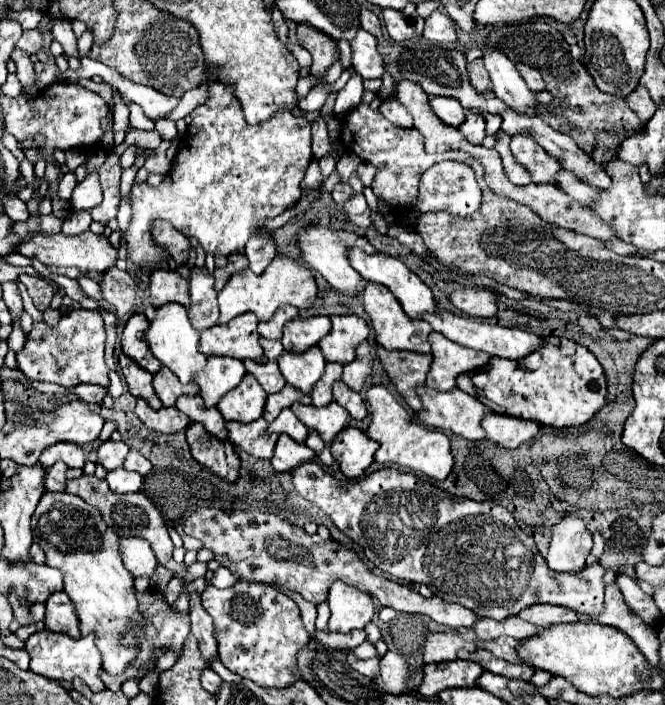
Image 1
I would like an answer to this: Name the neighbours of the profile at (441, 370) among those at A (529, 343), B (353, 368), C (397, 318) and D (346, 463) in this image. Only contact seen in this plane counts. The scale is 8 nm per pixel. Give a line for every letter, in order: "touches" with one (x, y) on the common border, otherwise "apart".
A: touches (461, 345)
B: apart
C: touches (429, 342)
D: apart

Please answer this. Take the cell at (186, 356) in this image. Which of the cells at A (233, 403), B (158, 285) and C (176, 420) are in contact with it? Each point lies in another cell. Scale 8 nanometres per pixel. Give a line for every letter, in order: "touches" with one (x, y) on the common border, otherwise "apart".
A: apart
B: touches (172, 302)
C: apart

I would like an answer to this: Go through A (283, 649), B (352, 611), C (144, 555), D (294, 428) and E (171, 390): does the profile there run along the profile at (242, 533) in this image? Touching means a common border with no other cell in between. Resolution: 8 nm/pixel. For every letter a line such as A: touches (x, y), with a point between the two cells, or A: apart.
A: touches (255, 581)
B: touches (353, 586)
C: apart
D: apart
E: apart

